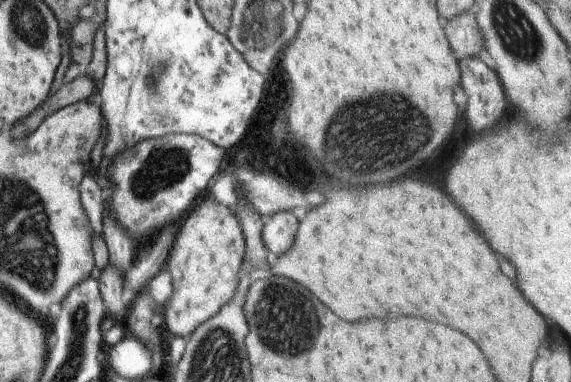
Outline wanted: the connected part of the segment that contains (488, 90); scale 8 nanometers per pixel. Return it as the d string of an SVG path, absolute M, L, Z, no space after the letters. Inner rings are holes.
M484 57L460 59L462 89L466 93L466 119L472 131L490 129L506 107L503 85Z

